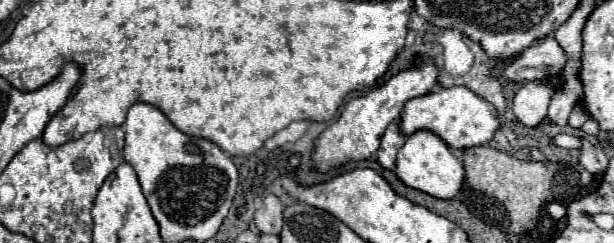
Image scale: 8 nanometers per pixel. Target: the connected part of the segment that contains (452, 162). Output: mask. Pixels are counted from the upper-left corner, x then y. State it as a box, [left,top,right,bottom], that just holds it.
[396,131,464,199]

